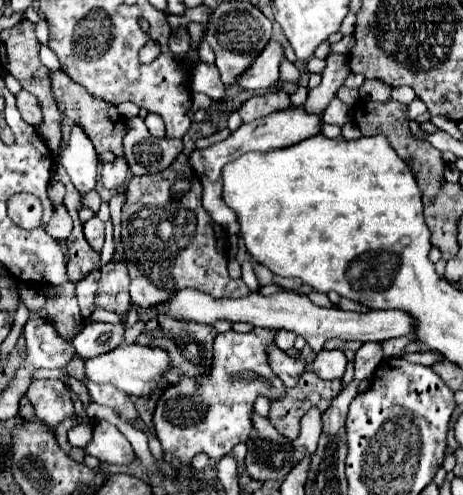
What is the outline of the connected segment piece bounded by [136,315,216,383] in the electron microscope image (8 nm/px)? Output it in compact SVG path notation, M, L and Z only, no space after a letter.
M160 315L160 317L146 323L146 329L140 333L136 343L164 349L170 357L172 369L168 373L164 373L162 377L170 383L176 383L182 373L184 375L200 375L200 373L208 371L208 365L212 363L212 341L214 341L214 337L216 337L216 329L212 325L182 321L182 319L172 319L168 315Z

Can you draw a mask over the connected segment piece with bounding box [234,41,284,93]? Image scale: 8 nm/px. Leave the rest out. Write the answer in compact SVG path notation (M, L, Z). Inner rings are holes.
M270 41L262 53L254 59L254 63L236 77L236 87L250 93L264 93L278 81L278 65L284 57L282 47L276 41Z

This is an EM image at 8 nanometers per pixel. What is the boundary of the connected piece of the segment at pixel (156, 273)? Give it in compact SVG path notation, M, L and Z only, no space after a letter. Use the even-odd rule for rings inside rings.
M192 119L192 125L188 133L182 137L184 151L174 159L174 163L154 175L142 175L132 177L130 185L126 189L126 203L122 207L122 245L124 245L124 261L130 275L130 297L132 303L138 307L156 307L160 303L170 301L176 297L180 289L192 287L202 293L208 293L212 297L220 297L226 293L248 293L248 287L244 281L234 281L228 275L228 255L226 255L226 229L222 225L216 225L216 221L210 217L210 213L202 205L202 183L192 165L188 163L190 153L196 149L196 141L200 137L210 137L218 129L212 121L200 121L196 123ZM144 215L150 215L150 223L144 225Z

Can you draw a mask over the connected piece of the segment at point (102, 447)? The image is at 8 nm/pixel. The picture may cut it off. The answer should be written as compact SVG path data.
M96 421L92 431L92 441L84 447L86 455L94 455L100 461L114 465L130 465L136 459L136 453L130 441L120 433L120 429L108 421Z

